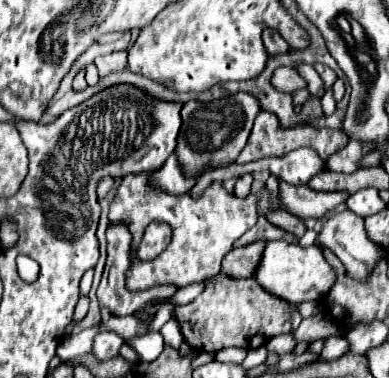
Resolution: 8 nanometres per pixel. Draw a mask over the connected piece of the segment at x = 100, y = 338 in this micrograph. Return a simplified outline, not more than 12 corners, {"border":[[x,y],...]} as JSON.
{"border":[[116,332],[96,334],[92,354],[98,360],[118,356],[122,338]]}

